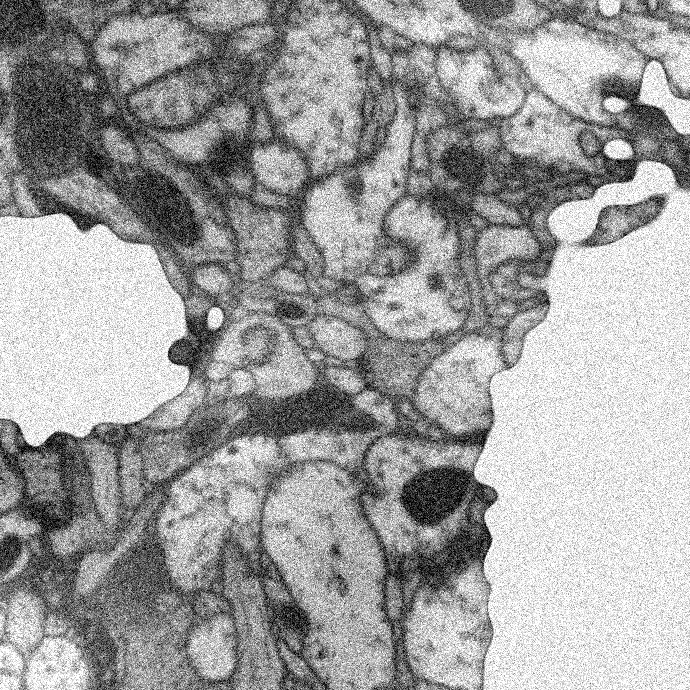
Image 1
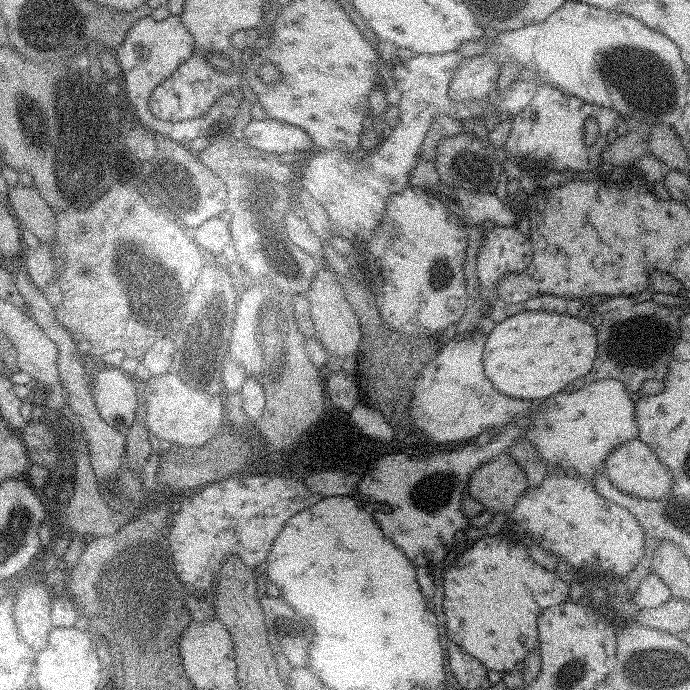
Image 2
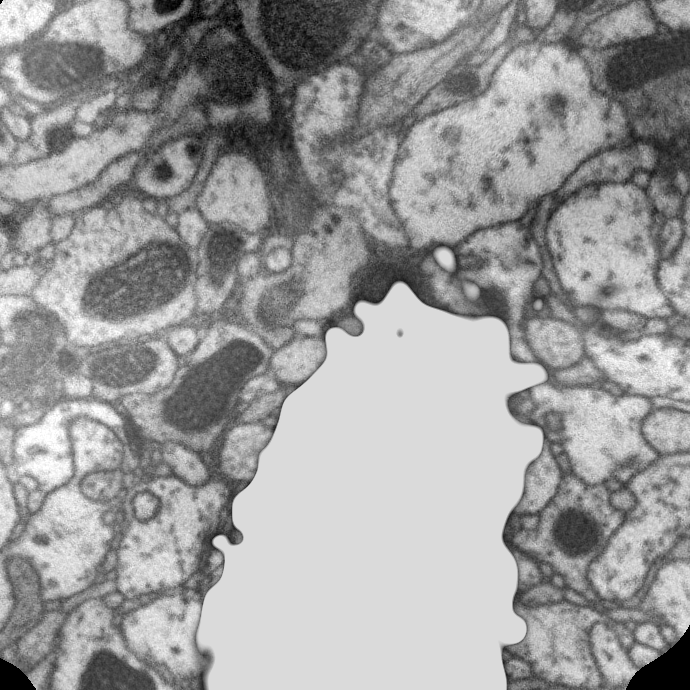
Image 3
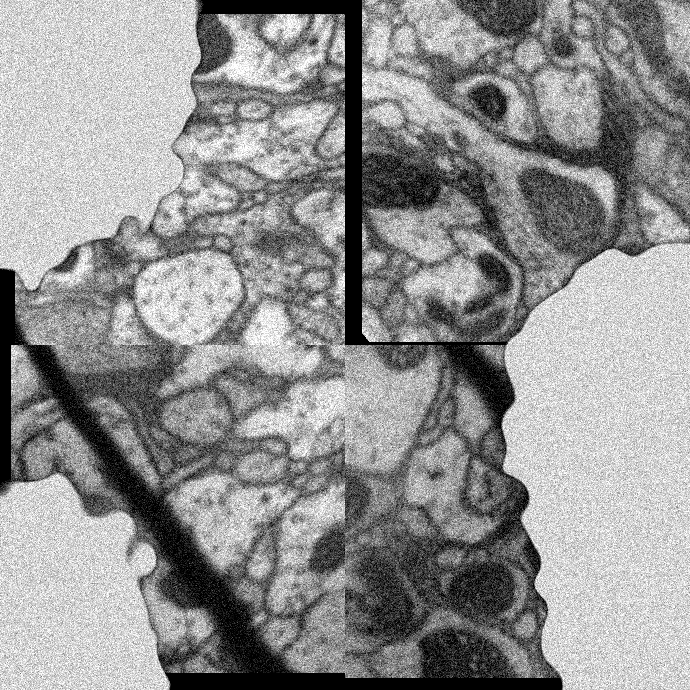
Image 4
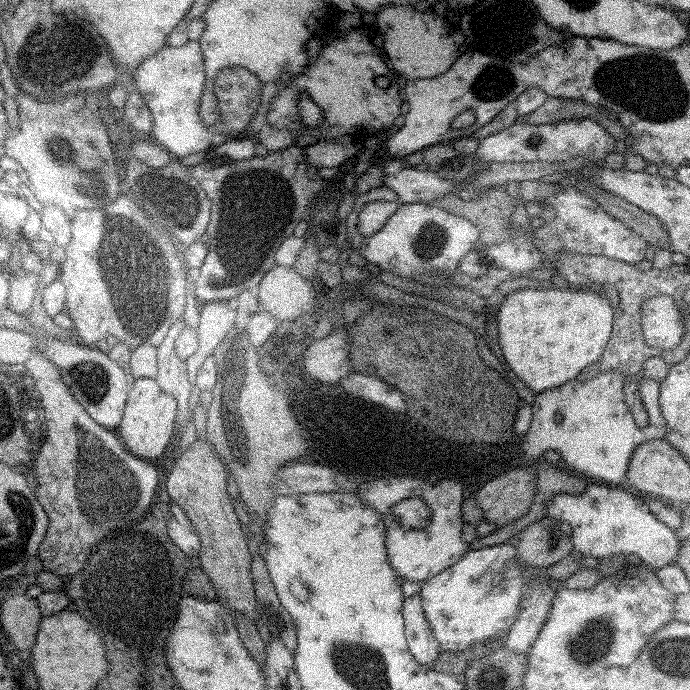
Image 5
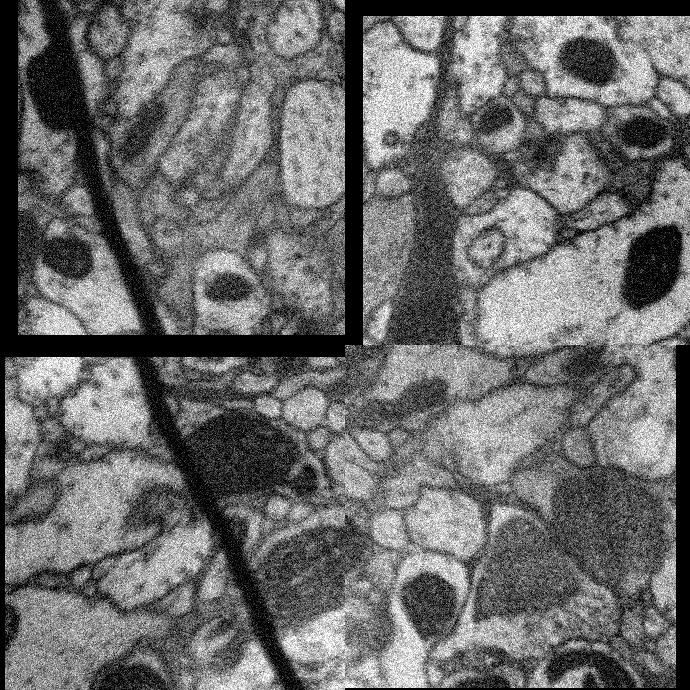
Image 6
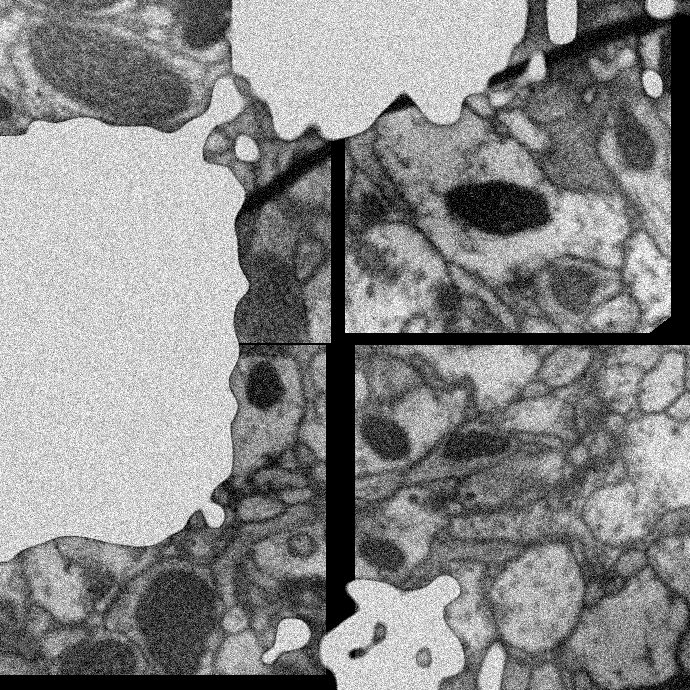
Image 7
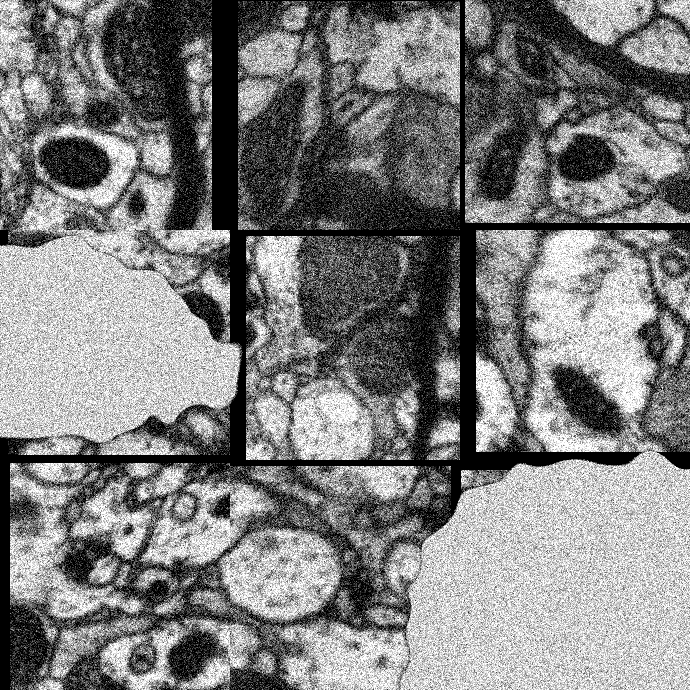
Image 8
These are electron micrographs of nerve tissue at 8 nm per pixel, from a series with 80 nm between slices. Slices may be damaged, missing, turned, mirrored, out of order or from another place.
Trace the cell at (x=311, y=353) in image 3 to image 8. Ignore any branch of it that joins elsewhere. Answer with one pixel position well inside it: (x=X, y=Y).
(x=267, y=54)

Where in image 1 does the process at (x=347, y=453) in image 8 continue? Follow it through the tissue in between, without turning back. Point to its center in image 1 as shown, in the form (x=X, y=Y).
(x=58, y=680)

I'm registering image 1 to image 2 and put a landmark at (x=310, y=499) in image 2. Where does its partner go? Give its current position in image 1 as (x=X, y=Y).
(x=300, y=459)

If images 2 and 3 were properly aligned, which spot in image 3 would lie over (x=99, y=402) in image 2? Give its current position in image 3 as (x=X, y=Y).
(x=165, y=153)

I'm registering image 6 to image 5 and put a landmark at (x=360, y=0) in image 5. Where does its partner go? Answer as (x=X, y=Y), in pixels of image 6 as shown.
(x=21, y=429)

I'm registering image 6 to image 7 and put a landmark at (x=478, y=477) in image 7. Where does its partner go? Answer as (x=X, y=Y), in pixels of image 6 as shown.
(x=175, y=153)

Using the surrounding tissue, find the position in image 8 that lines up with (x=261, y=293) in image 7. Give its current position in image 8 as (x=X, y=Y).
(x=389, y=336)

